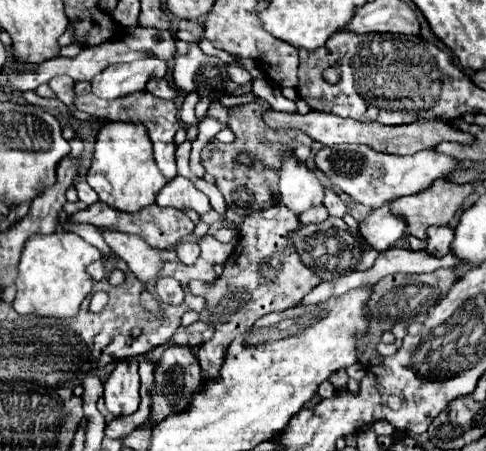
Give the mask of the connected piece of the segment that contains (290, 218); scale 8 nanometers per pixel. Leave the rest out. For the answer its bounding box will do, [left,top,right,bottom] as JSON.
[190,202,322,376]

